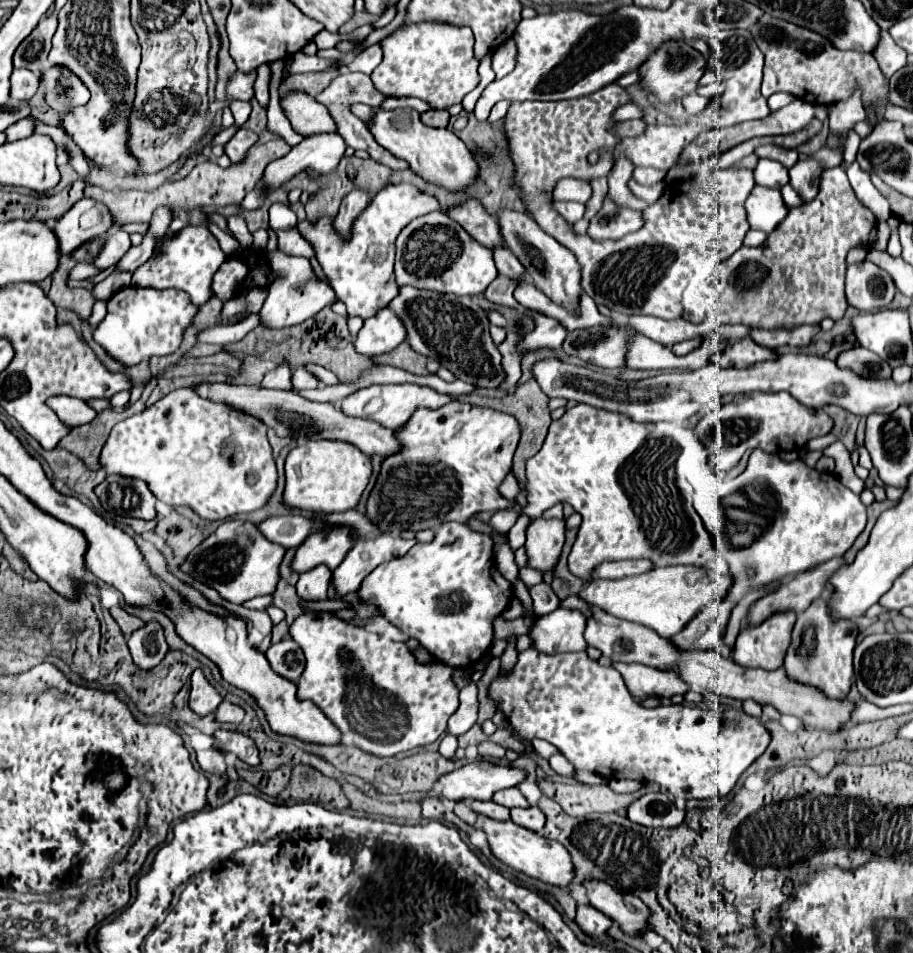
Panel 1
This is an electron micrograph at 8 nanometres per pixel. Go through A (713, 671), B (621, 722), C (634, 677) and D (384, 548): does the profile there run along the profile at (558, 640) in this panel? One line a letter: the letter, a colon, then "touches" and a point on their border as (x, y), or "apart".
A: touches (583, 632)
B: touches (557, 653)
C: apart
D: apart

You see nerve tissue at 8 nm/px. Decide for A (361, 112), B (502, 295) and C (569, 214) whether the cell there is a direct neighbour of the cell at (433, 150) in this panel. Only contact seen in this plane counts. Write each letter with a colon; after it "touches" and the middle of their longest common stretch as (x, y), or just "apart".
A: touches (373, 116)
B: apart
C: apart

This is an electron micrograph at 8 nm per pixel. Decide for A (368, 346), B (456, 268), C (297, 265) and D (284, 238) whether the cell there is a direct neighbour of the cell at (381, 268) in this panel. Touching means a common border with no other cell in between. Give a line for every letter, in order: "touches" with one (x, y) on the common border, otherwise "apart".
A: touches (376, 312)
B: touches (395, 241)
C: touches (333, 290)
D: touches (307, 240)

